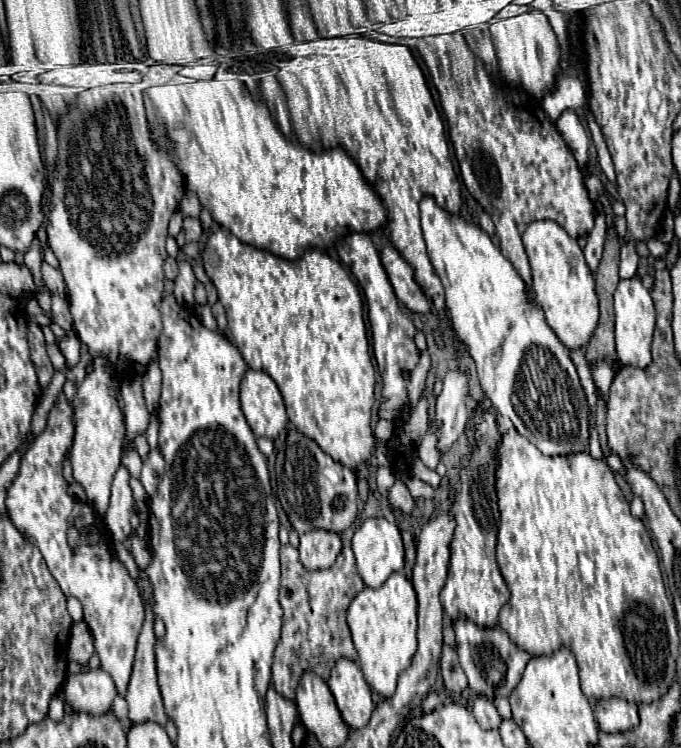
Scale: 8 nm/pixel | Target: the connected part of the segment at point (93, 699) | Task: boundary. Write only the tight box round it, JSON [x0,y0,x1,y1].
[62,668,116,716]

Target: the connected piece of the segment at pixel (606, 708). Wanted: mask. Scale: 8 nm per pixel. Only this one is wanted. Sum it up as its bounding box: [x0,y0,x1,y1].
[594,698,638,732]

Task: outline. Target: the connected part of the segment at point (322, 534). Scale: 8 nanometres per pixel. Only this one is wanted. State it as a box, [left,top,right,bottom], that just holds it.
[300,530,342,570]

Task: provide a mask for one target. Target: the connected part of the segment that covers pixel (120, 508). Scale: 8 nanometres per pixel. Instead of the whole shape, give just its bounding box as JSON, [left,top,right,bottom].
[104,466,134,542]

